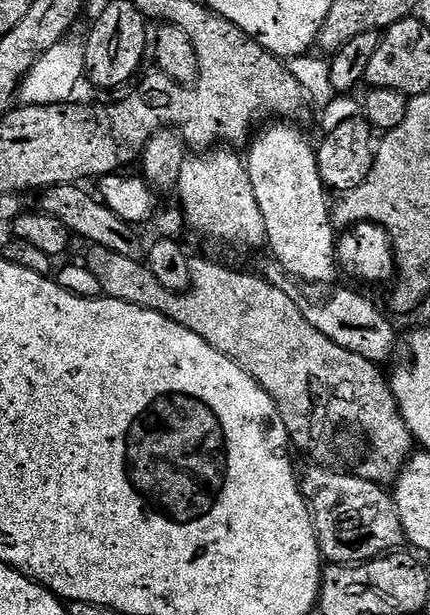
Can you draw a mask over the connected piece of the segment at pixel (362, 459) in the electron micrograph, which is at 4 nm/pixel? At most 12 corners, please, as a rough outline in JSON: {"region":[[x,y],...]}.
{"region":[[92,246],[106,298],[197,333],[292,444],[380,485],[413,440],[388,376],[268,279],[192,256],[190,289]]}

